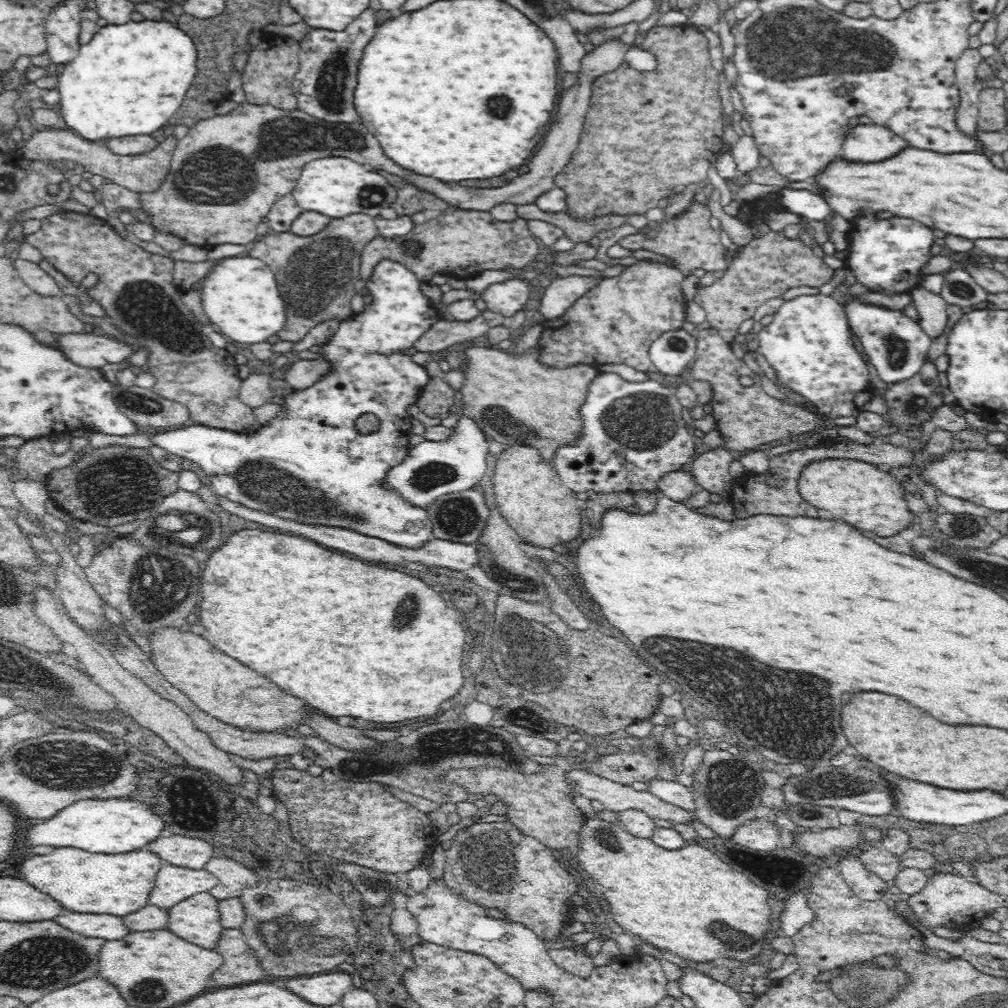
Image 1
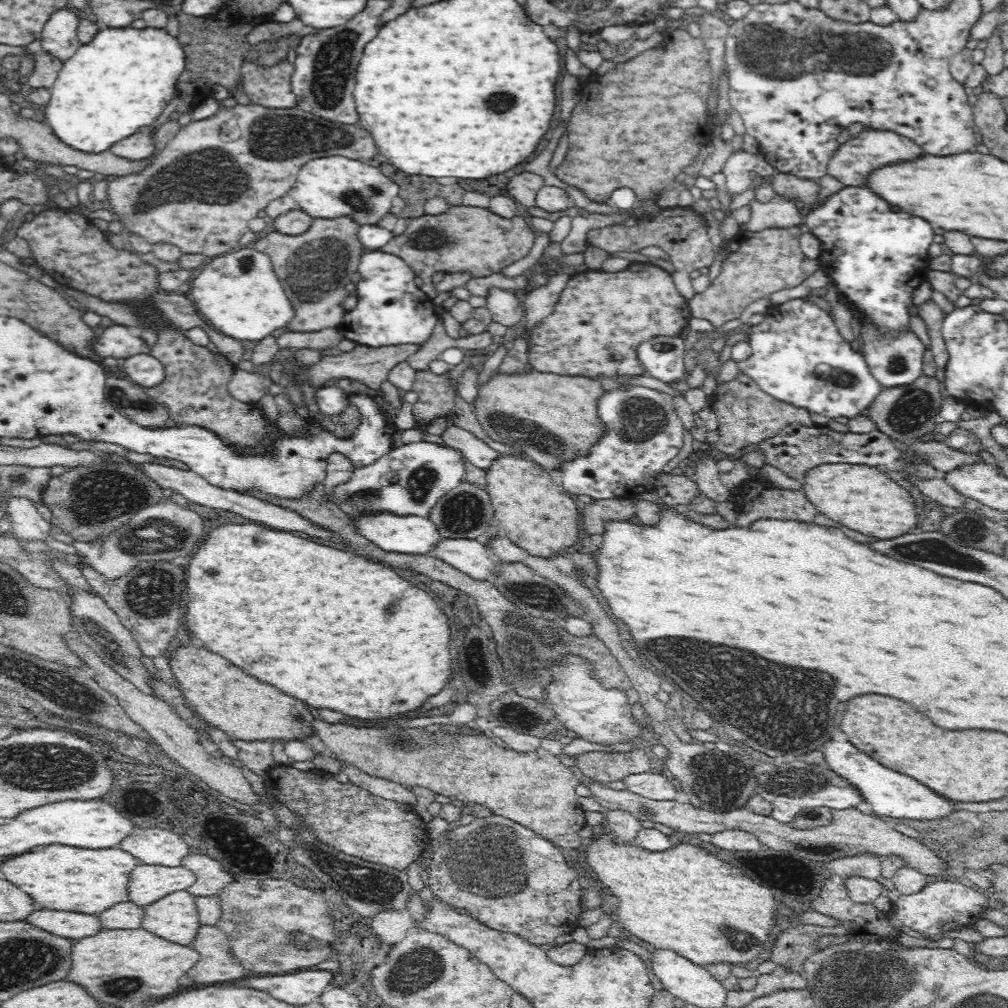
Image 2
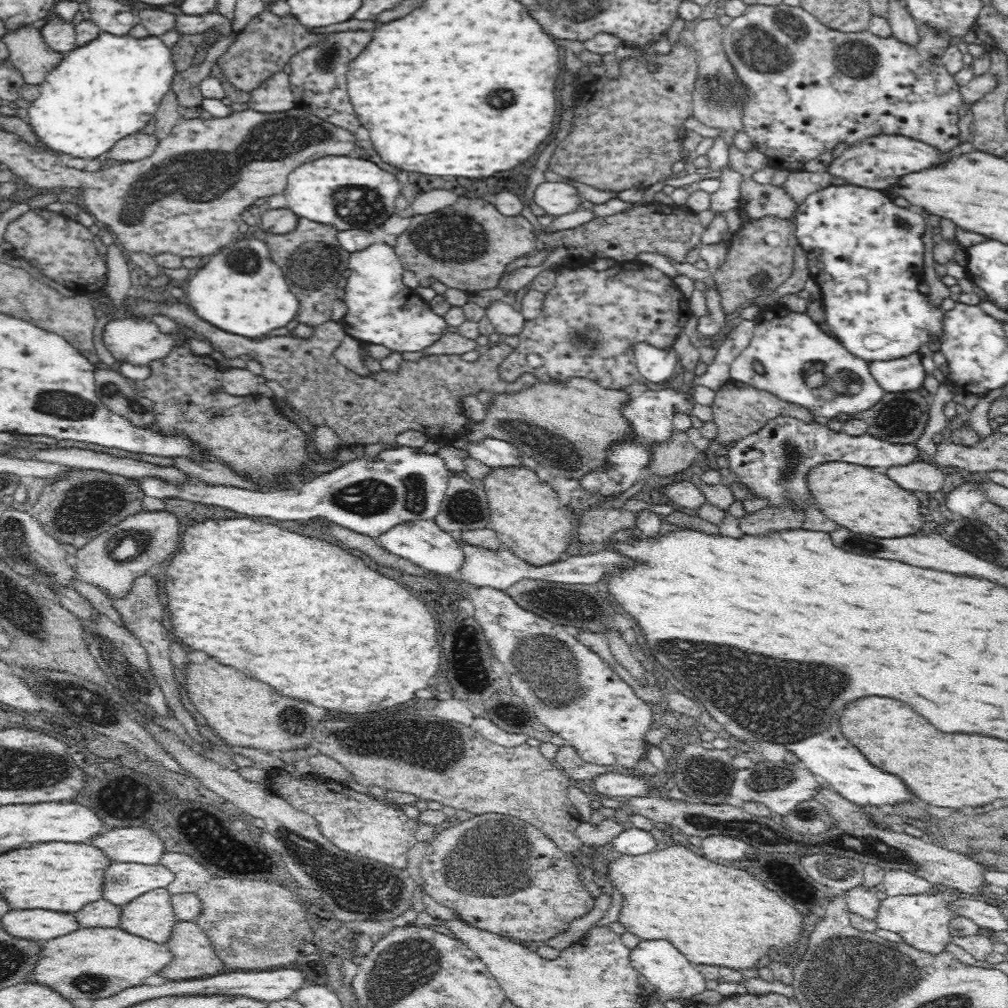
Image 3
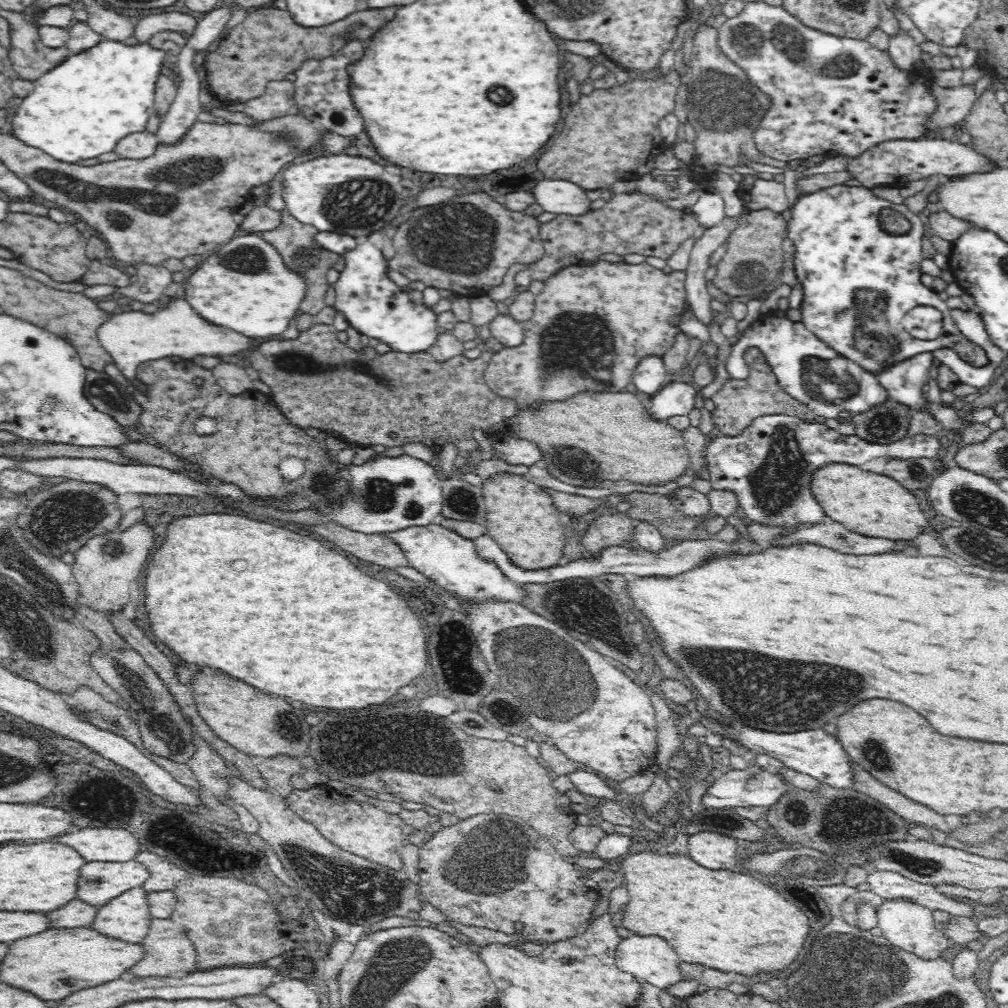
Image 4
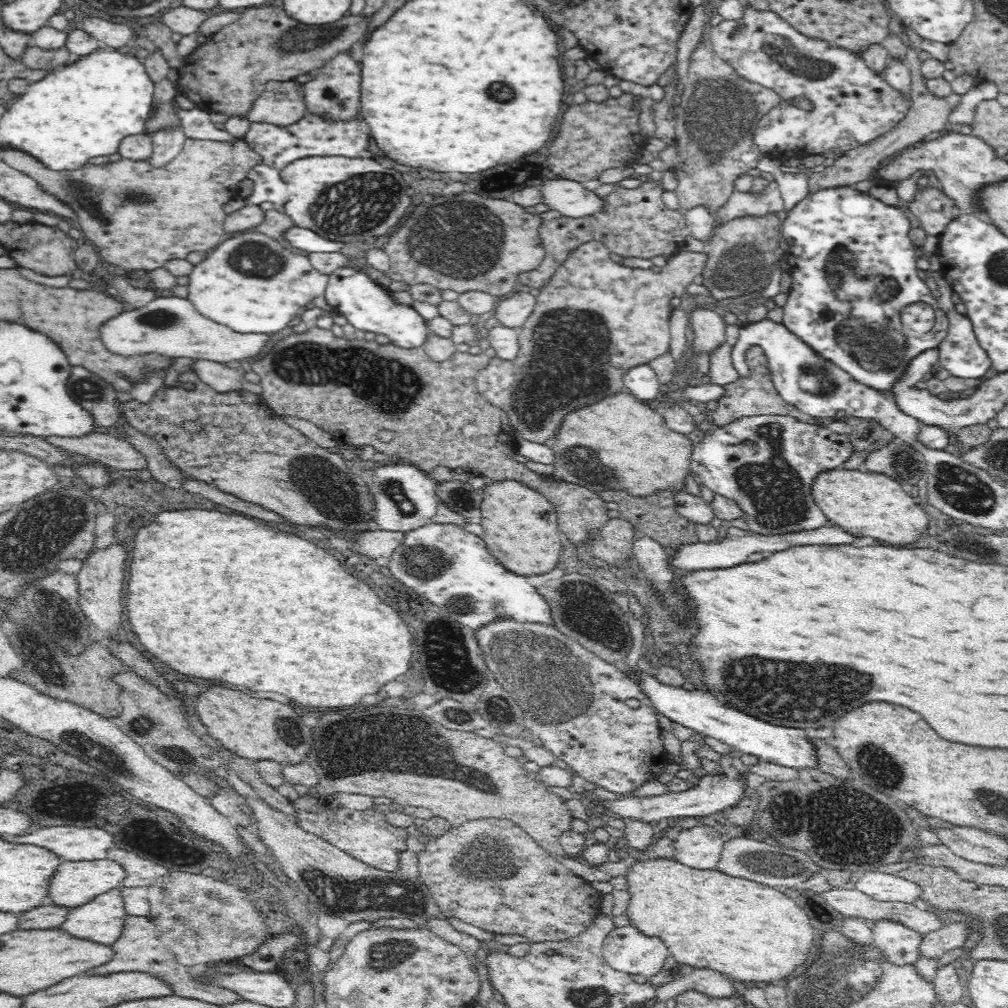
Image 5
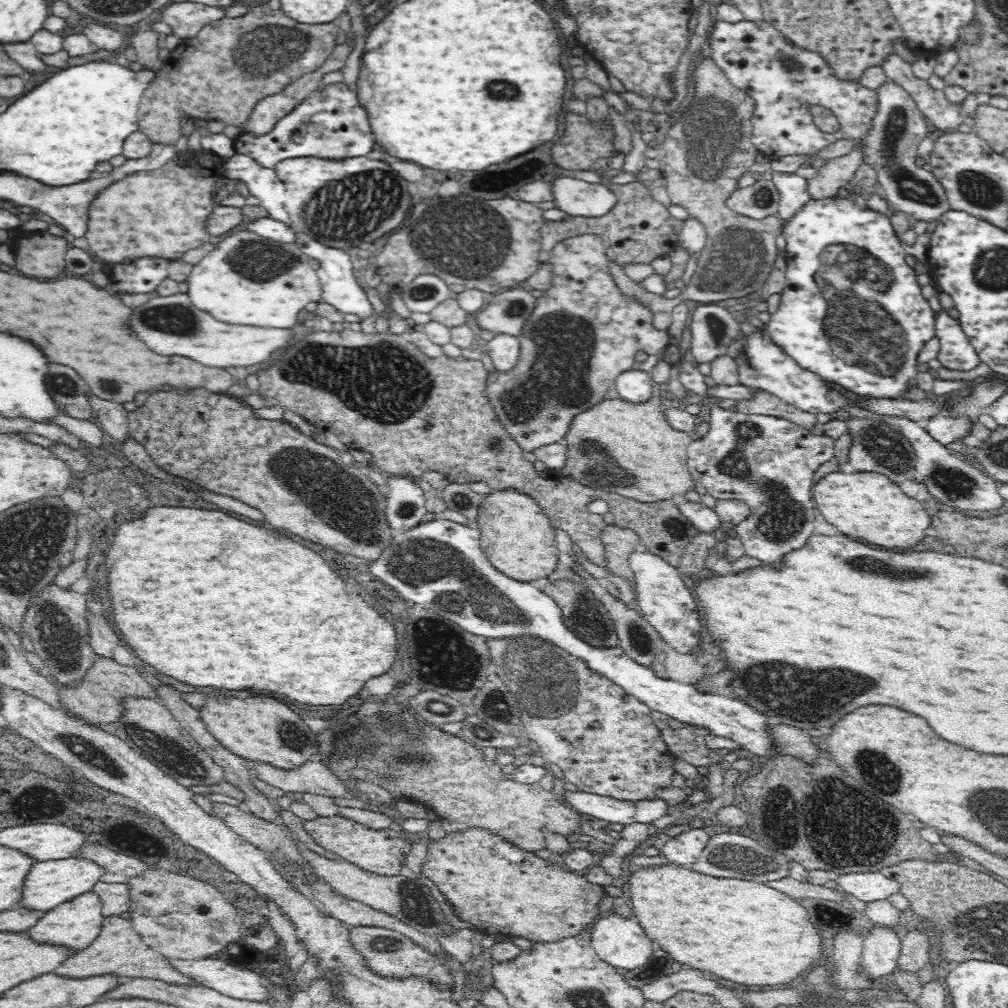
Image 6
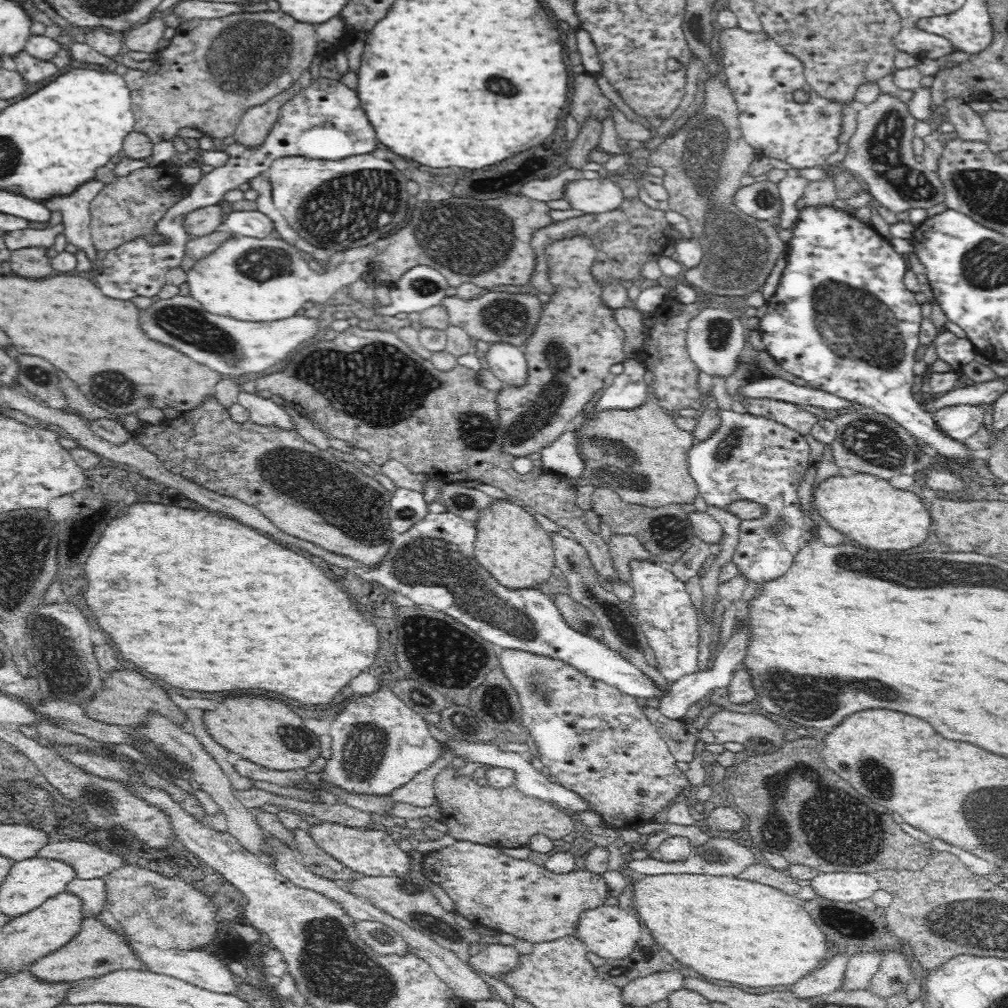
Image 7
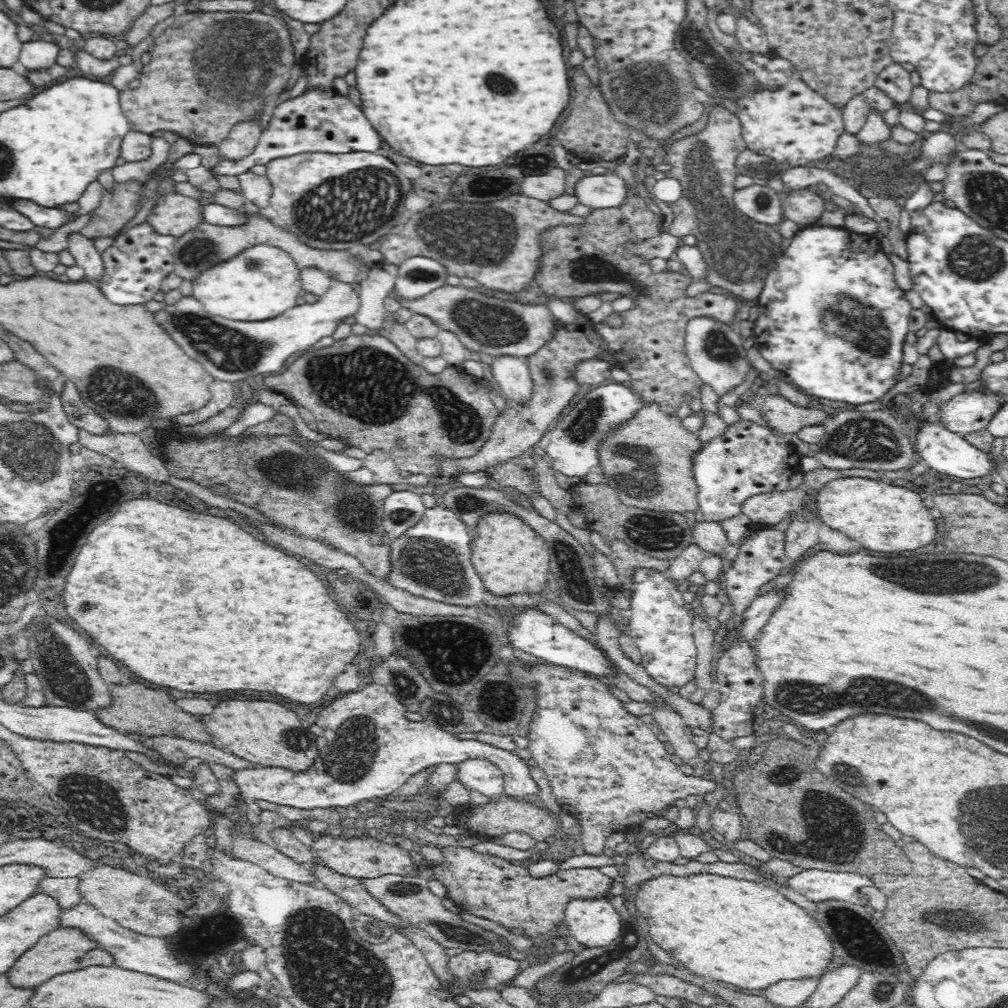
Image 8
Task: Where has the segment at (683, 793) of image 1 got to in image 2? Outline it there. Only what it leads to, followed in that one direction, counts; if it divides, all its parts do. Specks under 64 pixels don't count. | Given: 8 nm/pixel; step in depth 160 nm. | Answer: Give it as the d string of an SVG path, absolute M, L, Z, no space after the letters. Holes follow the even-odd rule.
M657 769L646 773L628 774L620 778L620 782L624 784L626 791L648 799L666 801L675 799L677 795L677 790L670 783L669 775Z

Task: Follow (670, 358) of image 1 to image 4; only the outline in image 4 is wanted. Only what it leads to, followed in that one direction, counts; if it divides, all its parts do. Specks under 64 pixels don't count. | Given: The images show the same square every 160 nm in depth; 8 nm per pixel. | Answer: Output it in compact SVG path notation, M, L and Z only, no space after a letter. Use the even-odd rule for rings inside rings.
M644 358L633 370L632 384L642 394L654 396L665 386L664 382L667 380L666 371L661 358Z

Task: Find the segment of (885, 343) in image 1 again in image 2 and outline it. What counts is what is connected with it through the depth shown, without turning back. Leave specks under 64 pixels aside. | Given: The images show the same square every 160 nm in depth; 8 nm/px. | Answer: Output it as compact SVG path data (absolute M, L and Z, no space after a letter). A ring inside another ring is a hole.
M906 334L888 346L879 342L862 345L868 368L873 378L883 387L898 388L920 380L925 346L914 334Z

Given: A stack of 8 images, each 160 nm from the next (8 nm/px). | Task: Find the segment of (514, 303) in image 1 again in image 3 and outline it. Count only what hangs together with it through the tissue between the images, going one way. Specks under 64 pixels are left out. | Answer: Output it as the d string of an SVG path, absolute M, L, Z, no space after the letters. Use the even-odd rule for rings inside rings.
M494 301L485 309L485 314L490 319L493 331L504 336L516 336L522 334L527 322L513 305L502 301Z

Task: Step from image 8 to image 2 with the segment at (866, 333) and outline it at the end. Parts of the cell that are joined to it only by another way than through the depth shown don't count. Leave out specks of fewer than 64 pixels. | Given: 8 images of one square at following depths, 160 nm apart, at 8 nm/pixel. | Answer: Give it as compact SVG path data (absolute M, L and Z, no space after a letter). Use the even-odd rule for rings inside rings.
M845 186L838 192L830 194L824 202L816 202L808 207L804 214L804 224L812 236L818 238L822 252L820 256L828 256L826 260L826 276L836 282L838 296L854 306L858 314L858 324L874 328L878 334L888 338L904 338L912 334L910 329L910 306L914 290L927 280L930 268L928 246L932 244L932 228L924 218L912 216L908 212L892 212L890 204L872 192L870 188Z

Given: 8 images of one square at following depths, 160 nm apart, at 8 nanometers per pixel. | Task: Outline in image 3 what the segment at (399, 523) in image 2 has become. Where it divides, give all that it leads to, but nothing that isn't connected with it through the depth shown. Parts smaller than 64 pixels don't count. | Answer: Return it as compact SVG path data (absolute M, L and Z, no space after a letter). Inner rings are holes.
M415 520L404 525L395 526L376 538L376 543L392 554L398 554L412 564L447 577L462 578L466 555L462 543L454 534L440 528L435 521Z

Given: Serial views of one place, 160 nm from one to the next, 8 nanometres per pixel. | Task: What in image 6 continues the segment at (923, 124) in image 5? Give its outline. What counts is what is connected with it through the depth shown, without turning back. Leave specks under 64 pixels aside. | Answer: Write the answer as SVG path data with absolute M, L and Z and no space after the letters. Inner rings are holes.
M858 146L847 155L829 159L823 167L818 169L814 180L808 180L807 187L810 190L811 200L840 198L859 165Z

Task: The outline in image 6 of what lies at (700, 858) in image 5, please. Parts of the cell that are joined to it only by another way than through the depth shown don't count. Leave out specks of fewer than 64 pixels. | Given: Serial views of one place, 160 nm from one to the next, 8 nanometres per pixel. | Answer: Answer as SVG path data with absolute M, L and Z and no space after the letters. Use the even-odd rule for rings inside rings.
M687 828L682 834L669 839L662 846L661 854L673 866L685 867L696 861L708 840L709 836L702 829Z

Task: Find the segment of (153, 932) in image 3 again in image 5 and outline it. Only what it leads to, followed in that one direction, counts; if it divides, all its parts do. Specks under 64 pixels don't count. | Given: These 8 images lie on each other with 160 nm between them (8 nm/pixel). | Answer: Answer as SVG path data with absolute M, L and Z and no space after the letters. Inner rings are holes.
M110 889L80 906L66 909L55 928L68 937L108 946L118 938L125 915L118 889Z

